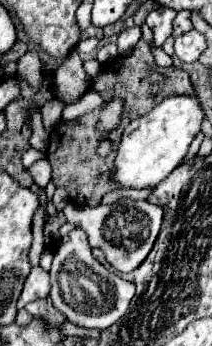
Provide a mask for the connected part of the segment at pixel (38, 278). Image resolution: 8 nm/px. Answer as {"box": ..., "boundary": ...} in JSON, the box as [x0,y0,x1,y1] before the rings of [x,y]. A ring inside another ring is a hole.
{"box":[17,265,49,309],"boundary":[[[35,265],[35,267],[31,267],[29,277],[25,279],[25,287],[23,287],[21,297],[17,301],[17,307],[21,309],[27,303],[41,299],[41,297],[47,297],[47,295],[49,295],[49,273],[43,271],[39,265]]]}

